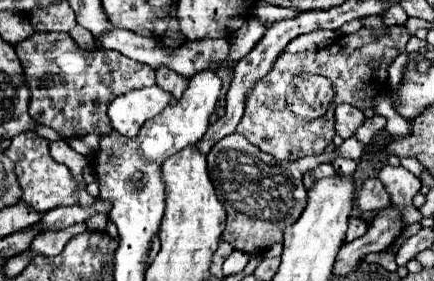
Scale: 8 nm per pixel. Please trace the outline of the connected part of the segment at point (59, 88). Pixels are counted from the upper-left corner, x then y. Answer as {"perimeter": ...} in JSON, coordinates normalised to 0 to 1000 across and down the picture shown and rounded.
{"perimeter":[[[78,117],[60,146],[37,160],[37,189],[51,217],[60,295],[69,310],[69,409],[106,445],[129,459],[143,488],[194,488],[203,473],[244,480],[258,466],[253,423],[244,409],[244,374],[263,345],[300,324],[327,317],[359,295],[355,246],[276,196],[272,181],[221,174],[217,189],[194,196],[194,246],[180,260],[147,260],[138,210],[152,189],[184,181],[175,146],[157,117]]]}

